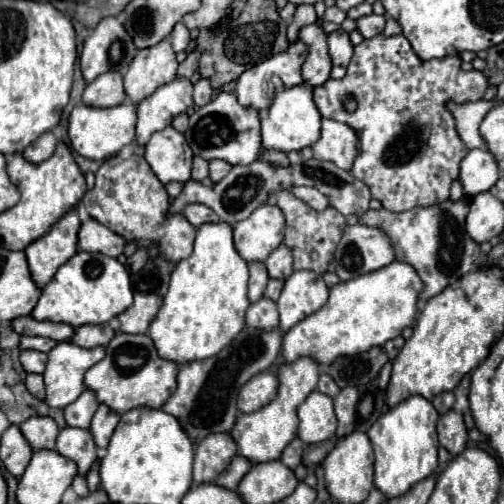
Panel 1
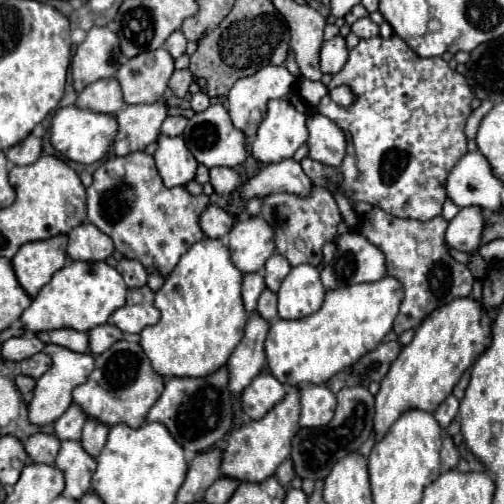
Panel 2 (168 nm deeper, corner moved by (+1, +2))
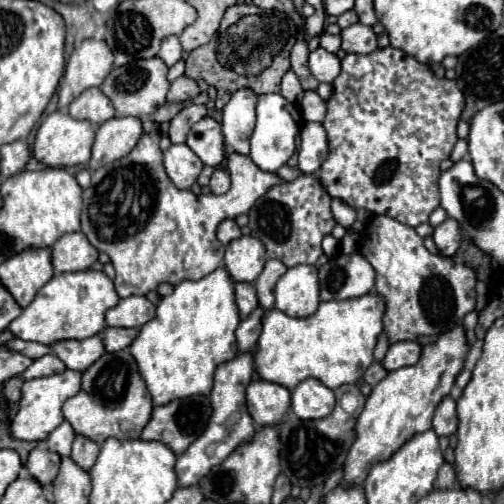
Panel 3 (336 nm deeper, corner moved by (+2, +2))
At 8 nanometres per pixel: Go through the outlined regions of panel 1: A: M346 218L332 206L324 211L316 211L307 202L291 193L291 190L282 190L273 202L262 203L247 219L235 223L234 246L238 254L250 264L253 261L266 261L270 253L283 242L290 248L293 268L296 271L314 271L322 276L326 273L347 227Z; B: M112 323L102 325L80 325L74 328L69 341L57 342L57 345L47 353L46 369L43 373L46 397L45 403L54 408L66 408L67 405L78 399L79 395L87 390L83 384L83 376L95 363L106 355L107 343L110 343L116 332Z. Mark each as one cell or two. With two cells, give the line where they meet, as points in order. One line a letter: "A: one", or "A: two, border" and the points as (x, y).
A: two, border (272, 202), (278, 207), (284, 218), (283, 241)
B: two, border (69, 342), (84, 347), (105, 346)

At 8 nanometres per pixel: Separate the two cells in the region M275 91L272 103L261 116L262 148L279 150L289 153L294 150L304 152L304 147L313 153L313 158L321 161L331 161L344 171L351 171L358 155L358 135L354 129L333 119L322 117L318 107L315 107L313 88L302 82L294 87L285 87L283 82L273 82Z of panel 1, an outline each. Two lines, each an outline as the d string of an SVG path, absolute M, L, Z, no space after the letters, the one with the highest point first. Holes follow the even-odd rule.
M274 81L273 85L272 103L260 113L262 148L277 149L287 154L294 150L304 152L304 147L310 150L321 134L323 118L318 107L315 107L312 86L302 82L294 87L285 87L281 81Z
M322 118L321 134L309 151L315 159L331 161L338 168L351 171L358 155L358 135L346 123Z

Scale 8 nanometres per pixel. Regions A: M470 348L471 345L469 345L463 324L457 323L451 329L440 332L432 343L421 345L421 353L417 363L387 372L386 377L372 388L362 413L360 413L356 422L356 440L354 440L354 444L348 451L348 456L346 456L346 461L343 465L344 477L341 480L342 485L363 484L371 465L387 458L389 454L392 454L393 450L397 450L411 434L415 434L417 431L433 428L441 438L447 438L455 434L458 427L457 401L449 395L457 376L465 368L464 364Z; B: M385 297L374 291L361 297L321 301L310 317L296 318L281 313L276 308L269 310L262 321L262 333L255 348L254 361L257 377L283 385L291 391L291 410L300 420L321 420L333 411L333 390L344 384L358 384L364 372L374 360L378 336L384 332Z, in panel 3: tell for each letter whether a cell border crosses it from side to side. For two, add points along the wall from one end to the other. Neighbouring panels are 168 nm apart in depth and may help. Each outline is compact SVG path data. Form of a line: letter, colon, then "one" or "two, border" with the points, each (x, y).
A: two, border (449, 396), (446, 396), (435, 407), (431, 418), (432, 427)
B: two, border (333, 389), (316, 378), (306, 378), (291, 392)

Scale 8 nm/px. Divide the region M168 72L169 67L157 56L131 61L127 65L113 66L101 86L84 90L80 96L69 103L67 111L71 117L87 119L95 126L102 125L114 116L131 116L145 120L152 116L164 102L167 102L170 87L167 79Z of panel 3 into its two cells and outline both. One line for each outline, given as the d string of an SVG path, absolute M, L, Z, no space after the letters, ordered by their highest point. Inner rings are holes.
M160 57L139 59L128 62L127 65L113 66L100 89L112 101L112 105L116 108L116 116L131 116L145 120L152 116L164 102L167 102L167 93L170 87L169 79L167 79L168 72L169 67Z
M100 86L84 90L80 96L69 103L67 111L71 117L87 119L95 126L102 125L108 119L116 116L116 108L112 105L112 101L104 95Z

